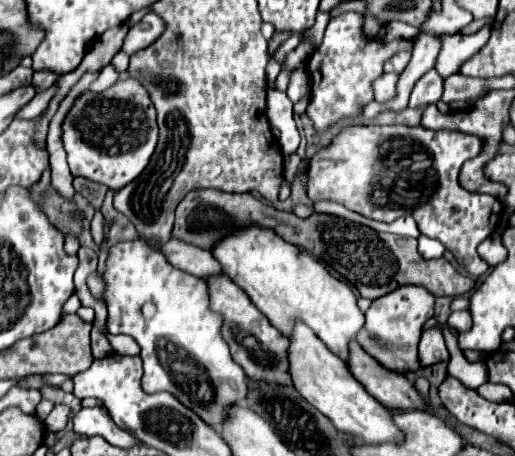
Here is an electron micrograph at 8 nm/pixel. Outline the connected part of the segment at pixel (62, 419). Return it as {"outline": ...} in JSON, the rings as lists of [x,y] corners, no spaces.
{"outline":[[[56,405],[45,419],[45,426],[52,432],[63,430],[68,422],[70,414],[69,407],[65,405]]]}

